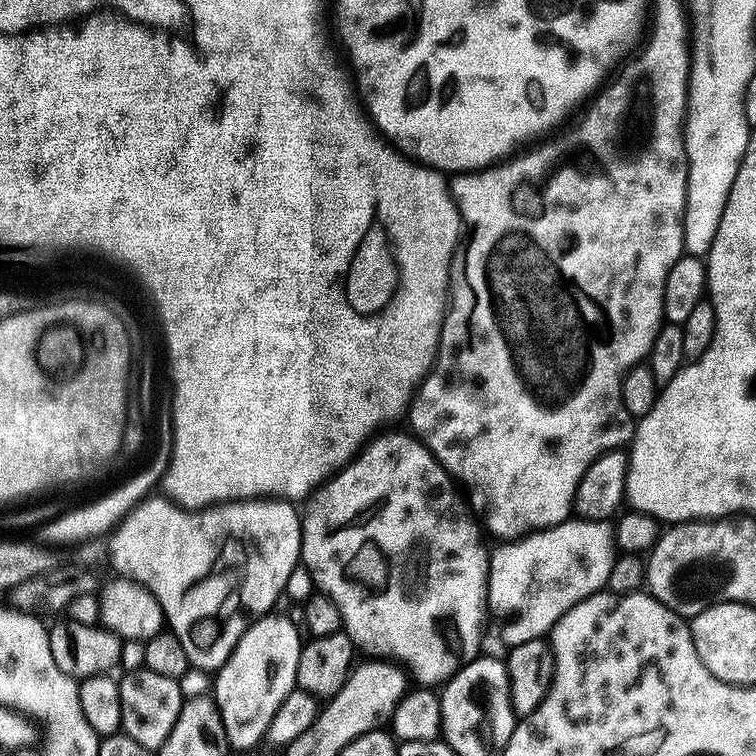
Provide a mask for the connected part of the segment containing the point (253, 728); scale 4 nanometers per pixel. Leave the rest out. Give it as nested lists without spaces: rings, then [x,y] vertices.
[[[269,614],[253,620],[230,658],[214,676],[214,699],[226,726],[229,749],[252,748],[268,734],[270,718],[297,687],[296,671],[302,647],[301,629],[292,620]]]

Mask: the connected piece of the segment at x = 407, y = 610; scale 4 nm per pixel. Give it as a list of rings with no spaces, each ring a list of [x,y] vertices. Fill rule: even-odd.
[[[384,430],[373,436],[372,439],[364,445],[362,451],[359,454],[353,456],[352,459],[349,460],[348,463],[336,473],[336,475],[328,477],[328,479],[325,480],[324,483],[321,484],[311,496],[307,497],[306,505],[308,504],[308,509],[303,509],[302,531],[300,533],[300,554],[302,557],[302,564],[303,567],[306,567],[310,570],[310,574],[314,578],[317,589],[319,589],[323,595],[329,596],[334,602],[334,606],[338,606],[338,610],[342,614],[343,631],[347,632],[348,637],[350,637],[353,642],[353,645],[355,645],[359,651],[361,648],[361,650],[365,652],[363,654],[365,657],[391,658],[393,661],[399,662],[401,665],[406,666],[407,671],[411,673],[413,677],[416,675],[417,678],[420,679],[419,683],[421,685],[440,686],[443,685],[445,681],[447,681],[448,677],[455,674],[457,668],[461,667],[462,659],[460,660],[460,655],[463,654],[464,648],[472,648],[480,640],[480,627],[482,627],[484,624],[484,616],[486,617],[486,609],[488,606],[488,562],[490,559],[490,552],[487,547],[484,549],[484,544],[482,541],[480,541],[480,532],[482,533],[482,528],[478,523],[477,517],[470,511],[465,497],[461,495],[461,493],[461,497],[458,493],[456,493],[457,485],[454,483],[453,477],[444,471],[444,468],[440,464],[439,460],[437,460],[436,457],[424,447],[423,443],[421,443],[421,441],[417,439],[415,435],[409,434],[407,431],[405,431],[406,433],[388,431],[389,430]]]

